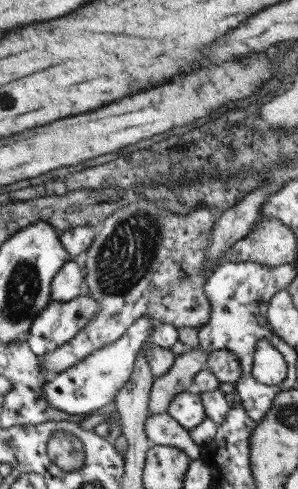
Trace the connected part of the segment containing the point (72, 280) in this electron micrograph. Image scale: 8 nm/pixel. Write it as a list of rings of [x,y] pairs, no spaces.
[[[67,261],[51,279],[49,292],[50,299],[67,302],[79,295],[83,289],[82,270],[73,261]]]

